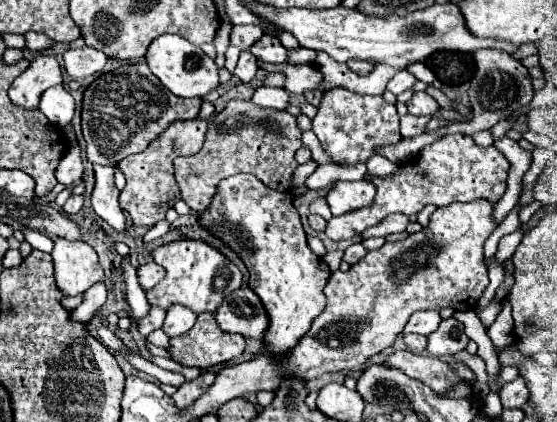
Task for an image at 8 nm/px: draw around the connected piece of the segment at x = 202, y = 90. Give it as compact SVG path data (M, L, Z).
M162 34L154 42L150 42L150 48L146 52L146 62L152 70L152 74L176 96L180 98L204 98L210 90L218 86L218 68L212 58L208 58L200 46L190 44L186 38L178 38L174 34Z

